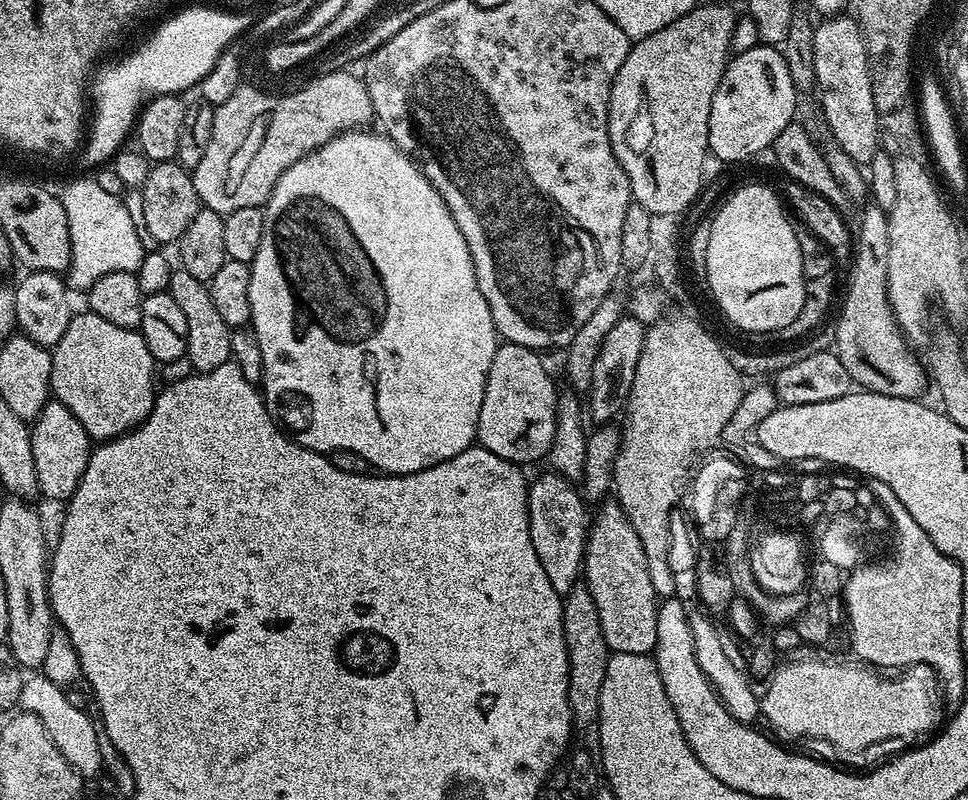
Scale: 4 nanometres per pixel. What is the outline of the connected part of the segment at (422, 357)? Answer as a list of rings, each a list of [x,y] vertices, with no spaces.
[[[372,130],[341,132],[330,143],[323,144],[309,156],[303,156],[297,164],[291,164],[274,186],[272,197],[264,208],[262,246],[258,246],[258,254],[250,265],[250,327],[256,331],[258,346],[262,346],[264,405],[276,408],[276,400],[284,400],[288,392],[304,392],[304,396],[312,400],[312,404],[308,404],[308,408],[312,408],[308,428],[300,432],[296,443],[325,454],[353,452],[369,460],[376,467],[373,469],[381,473],[405,476],[423,468],[433,468],[435,464],[473,447],[478,414],[482,410],[482,394],[486,390],[486,378],[498,347],[498,337],[490,306],[486,298],[482,298],[482,290],[478,290],[466,238],[462,238],[446,202],[420,171],[417,161],[407,152],[401,152],[387,135],[368,131]]]

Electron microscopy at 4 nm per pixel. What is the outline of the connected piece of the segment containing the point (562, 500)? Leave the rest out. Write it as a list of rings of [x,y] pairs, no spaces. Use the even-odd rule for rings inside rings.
[[[545,470],[536,481],[533,479],[529,483],[530,542],[534,542],[534,554],[538,554],[542,570],[546,570],[546,578],[550,578],[550,586],[561,594],[568,593],[582,576],[586,543],[584,504],[585,497],[578,491],[577,485],[557,472]]]

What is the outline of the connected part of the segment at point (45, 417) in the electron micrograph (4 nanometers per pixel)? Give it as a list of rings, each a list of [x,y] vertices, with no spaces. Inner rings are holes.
[[[55,398],[49,399],[40,411],[39,418],[31,425],[32,449],[34,450],[34,470],[38,474],[39,495],[48,500],[66,502],[78,490],[82,474],[86,474],[88,460],[92,456],[94,441],[86,434],[82,422],[62,406]]]

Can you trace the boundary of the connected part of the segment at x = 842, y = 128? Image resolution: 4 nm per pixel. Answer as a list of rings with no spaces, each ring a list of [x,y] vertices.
[[[836,14],[831,17],[829,24],[817,23],[814,36],[814,70],[816,71],[815,87],[820,90],[820,108],[824,111],[824,120],[832,131],[835,147],[850,157],[854,163],[867,166],[871,164],[874,154],[881,147],[882,139],[881,113],[874,106],[872,93],[872,68],[868,64],[868,51],[864,36],[860,32],[859,23],[852,14]]]

